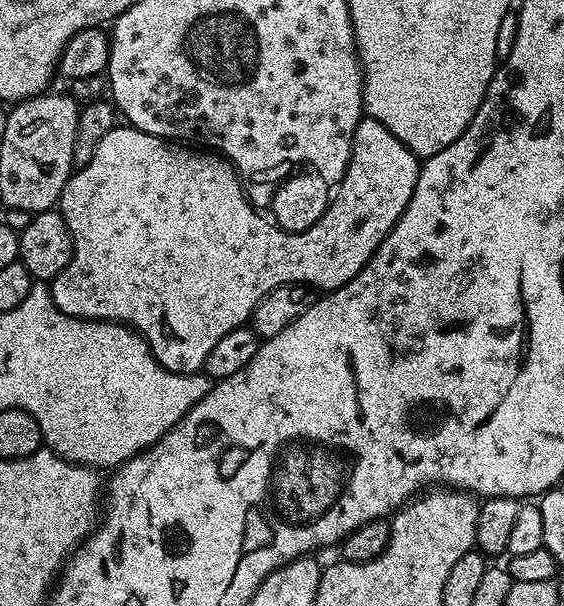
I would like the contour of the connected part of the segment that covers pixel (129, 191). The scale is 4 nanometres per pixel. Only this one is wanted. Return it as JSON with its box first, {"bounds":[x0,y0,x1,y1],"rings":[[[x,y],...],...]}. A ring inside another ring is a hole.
{"bounds":[50,117,420,375],"rings":[[[370,117],[360,118],[351,142],[351,160],[345,169],[343,180],[335,188],[333,198],[328,202],[325,210],[316,218],[319,220],[304,231],[282,231],[267,220],[270,218],[256,211],[251,200],[247,198],[239,172],[224,156],[207,149],[192,149],[190,146],[138,131],[136,127],[130,125],[117,125],[109,133],[105,133],[105,137],[101,137],[101,145],[97,145],[97,150],[93,153],[93,161],[89,161],[89,165],[78,168],[67,180],[65,189],[59,195],[57,210],[63,216],[65,225],[69,225],[75,252],[71,254],[69,265],[61,269],[56,279],[50,280],[51,296],[57,309],[61,309],[66,315],[72,315],[78,319],[105,319],[130,325],[146,339],[153,357],[157,357],[162,367],[173,373],[198,375],[202,372],[205,357],[209,357],[213,345],[217,345],[217,341],[221,341],[225,333],[244,326],[255,312],[256,305],[273,289],[288,285],[302,285],[312,289],[320,287],[320,292],[326,293],[336,291],[339,287],[345,286],[353,277],[357,277],[357,273],[361,273],[361,269],[373,257],[373,253],[381,245],[383,238],[395,228],[395,223],[405,213],[415,192],[420,166],[420,160],[414,153],[404,143],[397,141],[397,137],[393,137],[393,133],[389,133],[389,129],[381,125],[381,121]]]}

